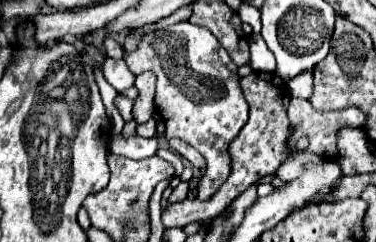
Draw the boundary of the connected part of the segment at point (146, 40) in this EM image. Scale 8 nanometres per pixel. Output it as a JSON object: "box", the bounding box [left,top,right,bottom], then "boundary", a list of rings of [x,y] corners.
{"box":[123,21,247,199],"boundary":[[[181,21],[165,29],[145,29],[135,51],[123,55],[131,73],[153,71],[157,77],[155,107],[167,127],[167,139],[181,139],[195,147],[207,161],[207,173],[199,181],[197,199],[209,199],[229,177],[229,143],[247,123],[247,101],[239,87],[237,65],[217,43],[207,27]]]}

